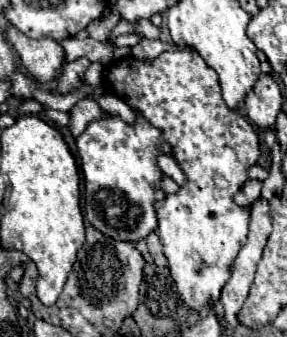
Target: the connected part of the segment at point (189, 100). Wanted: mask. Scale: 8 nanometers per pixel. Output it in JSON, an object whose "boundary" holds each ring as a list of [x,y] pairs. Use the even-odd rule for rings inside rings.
{"boundary":[[[164,51],[152,61],[134,57],[114,59],[104,65],[102,91],[124,99],[150,125],[160,129],[162,139],[170,145],[170,155],[176,159],[182,173],[186,175],[186,183],[176,193],[170,193],[162,201],[154,203],[158,215],[156,233],[160,235],[172,279],[184,303],[194,311],[202,311],[212,299],[220,297],[222,287],[230,279],[232,263],[240,247],[246,243],[252,207],[236,205],[234,195],[242,189],[246,181],[250,181],[248,169],[256,165],[262,155],[260,137],[240,113],[224,103],[216,71],[208,67],[206,61],[194,51]]]}

